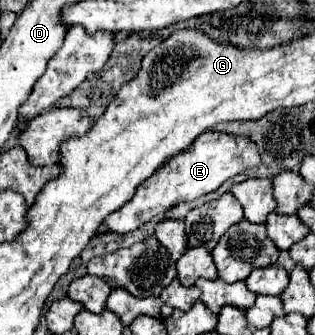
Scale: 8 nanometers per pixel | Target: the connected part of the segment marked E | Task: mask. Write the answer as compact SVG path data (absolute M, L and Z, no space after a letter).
M208 130L202 136L198 136L194 144L188 146L188 150L172 156L168 164L160 166L148 180L144 180L144 184L136 188L132 200L126 202L112 216L108 216L104 224L108 226L108 230L118 234L132 232L142 224L146 224L150 218L164 214L168 208L186 200L196 200L200 196L206 196L218 190L226 180L234 178L236 174L258 166L260 166L260 152L256 148L256 142L252 142L252 138Z

